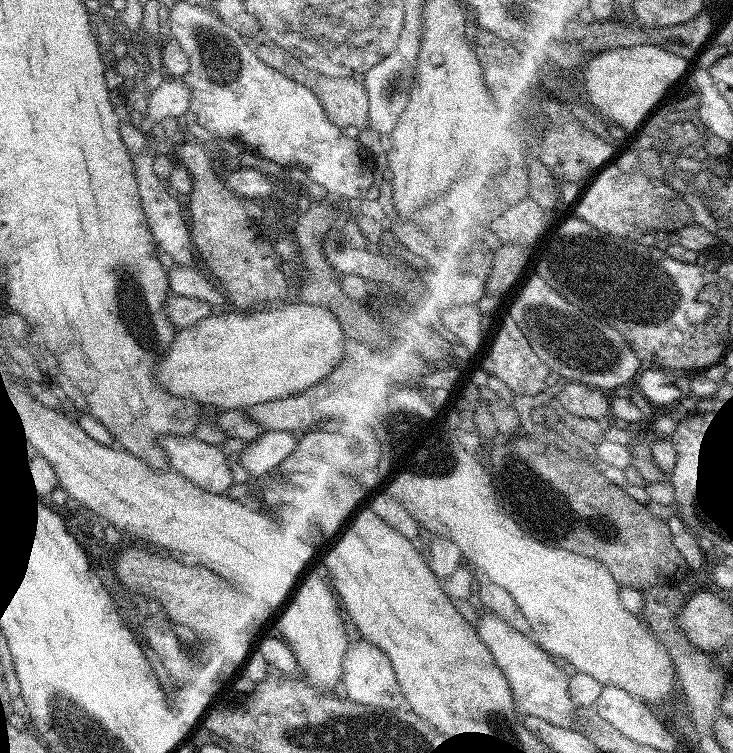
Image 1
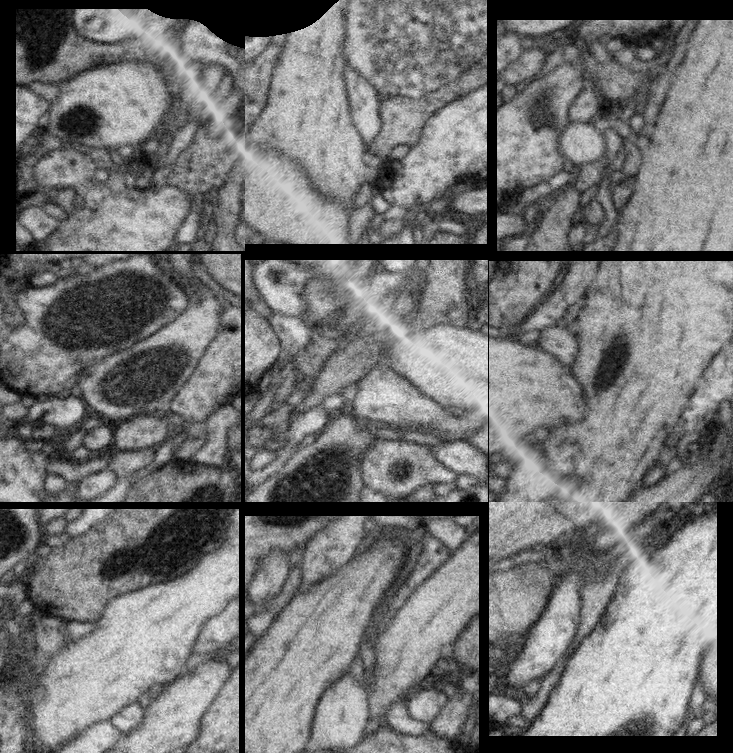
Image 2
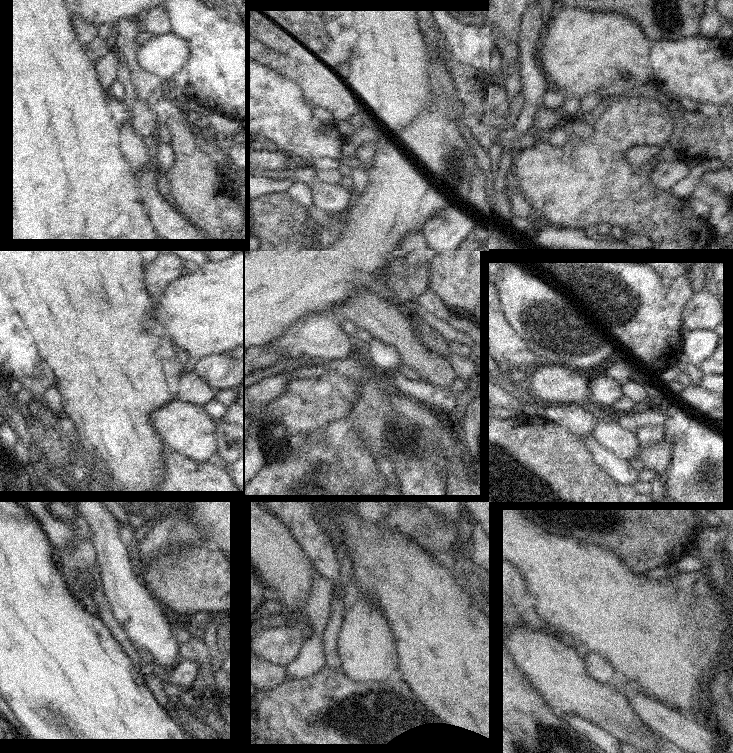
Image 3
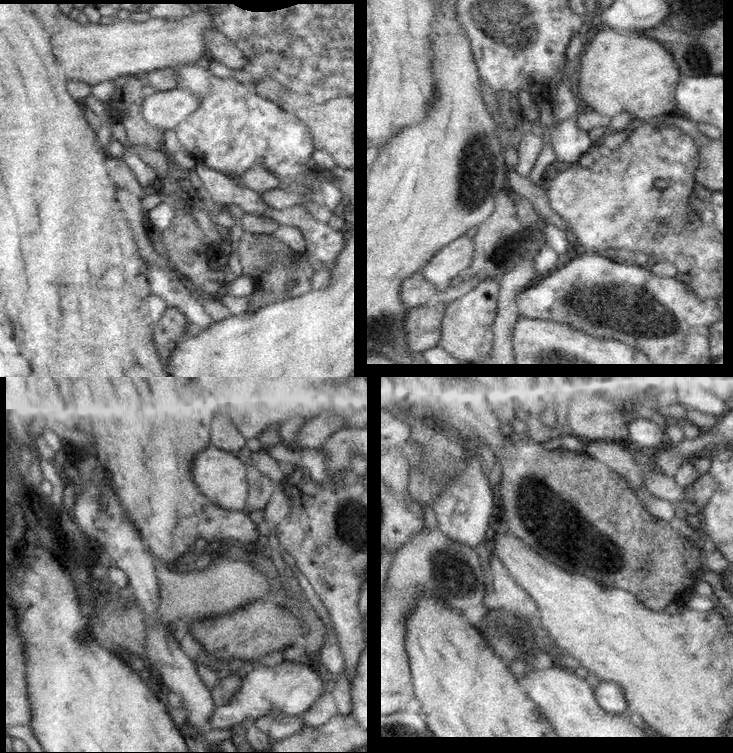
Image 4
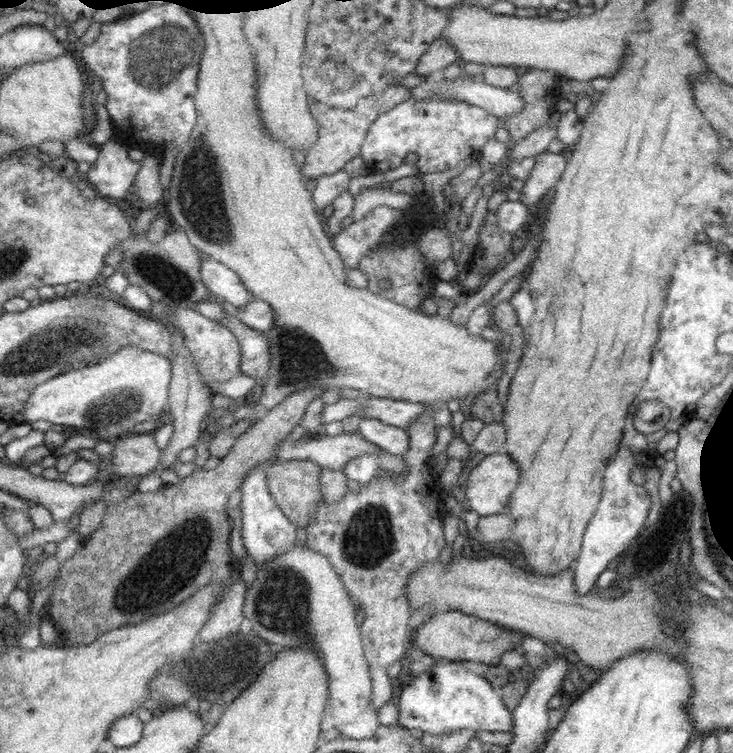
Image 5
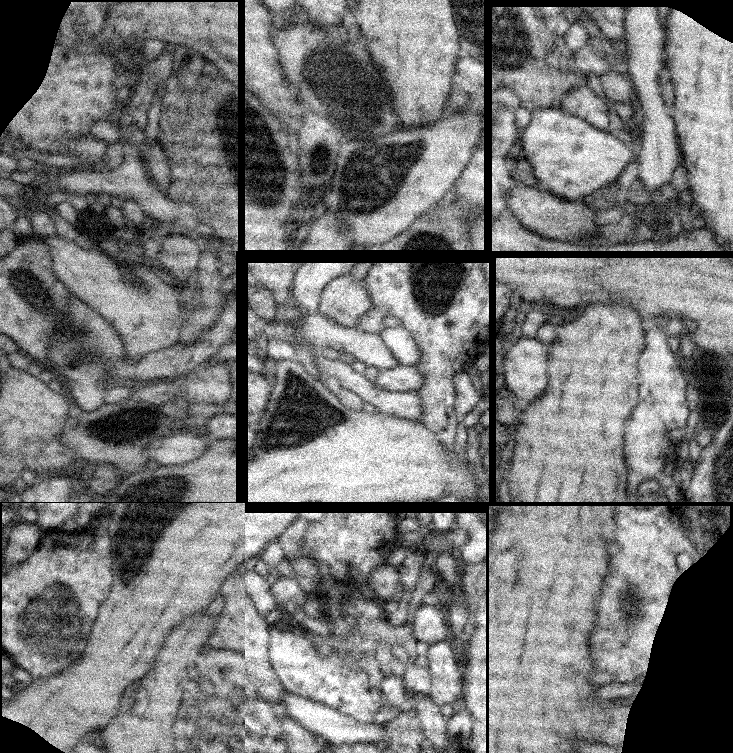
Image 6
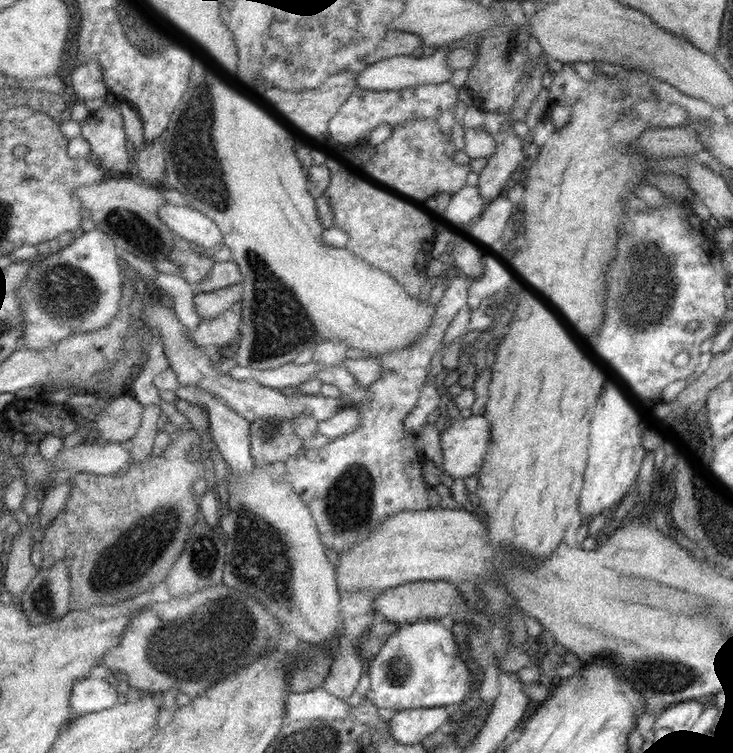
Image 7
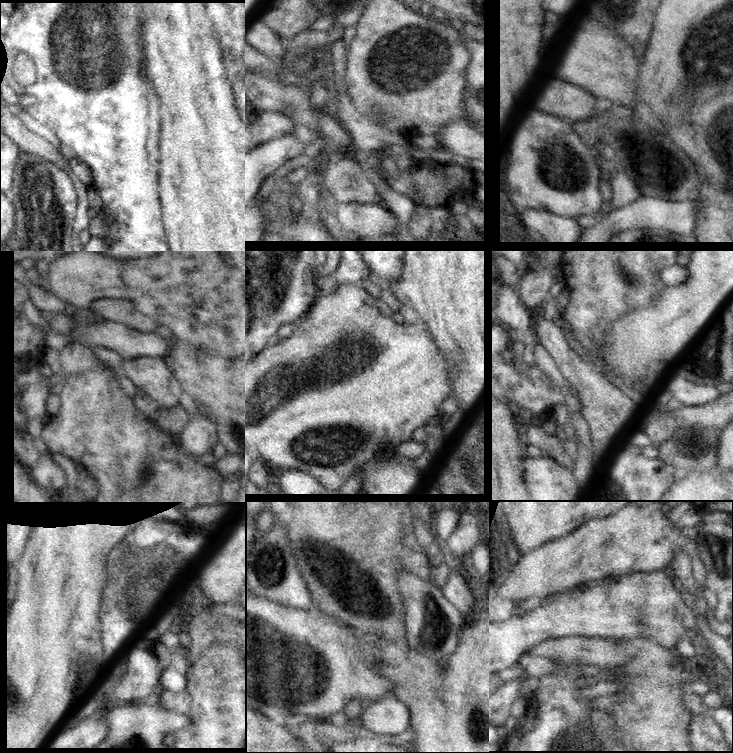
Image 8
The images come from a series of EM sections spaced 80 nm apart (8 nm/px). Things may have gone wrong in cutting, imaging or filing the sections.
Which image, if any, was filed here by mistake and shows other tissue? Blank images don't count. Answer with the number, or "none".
none

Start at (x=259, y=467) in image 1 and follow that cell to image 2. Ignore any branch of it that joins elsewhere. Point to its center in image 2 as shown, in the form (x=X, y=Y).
(x=464, y=460)

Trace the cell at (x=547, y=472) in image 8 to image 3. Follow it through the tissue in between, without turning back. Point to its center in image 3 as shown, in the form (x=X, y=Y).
(x=184, y=428)

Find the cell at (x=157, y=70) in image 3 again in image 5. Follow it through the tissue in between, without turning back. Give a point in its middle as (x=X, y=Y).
(x=499, y=102)

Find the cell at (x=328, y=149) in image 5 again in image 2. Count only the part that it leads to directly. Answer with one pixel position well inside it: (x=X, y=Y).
(x=402, y=119)

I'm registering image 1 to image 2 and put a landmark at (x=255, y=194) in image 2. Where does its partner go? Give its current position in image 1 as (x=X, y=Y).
(x=493, y=185)

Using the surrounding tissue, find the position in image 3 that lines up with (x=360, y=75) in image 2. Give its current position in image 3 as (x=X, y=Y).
(x=342, y=52)

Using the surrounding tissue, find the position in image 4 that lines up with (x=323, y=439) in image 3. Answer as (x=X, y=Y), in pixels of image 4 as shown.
(x=353, y=491)

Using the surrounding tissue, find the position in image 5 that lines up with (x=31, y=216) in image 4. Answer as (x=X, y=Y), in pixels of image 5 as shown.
(x=647, y=207)

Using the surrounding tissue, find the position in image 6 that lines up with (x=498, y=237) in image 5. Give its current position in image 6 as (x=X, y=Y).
(x=431, y=606)

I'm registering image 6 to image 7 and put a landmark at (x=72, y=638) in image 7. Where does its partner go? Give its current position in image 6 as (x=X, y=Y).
(x=225, y=38)

